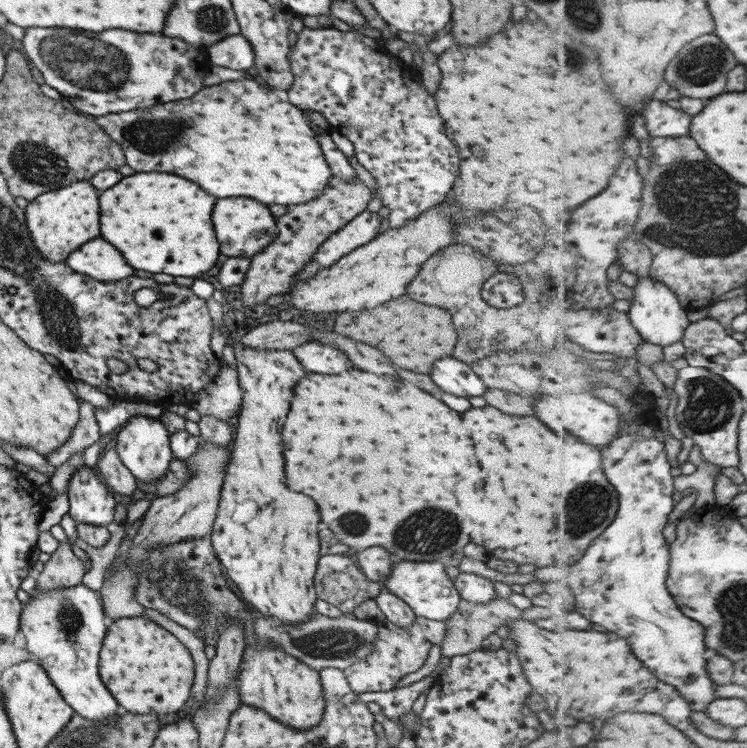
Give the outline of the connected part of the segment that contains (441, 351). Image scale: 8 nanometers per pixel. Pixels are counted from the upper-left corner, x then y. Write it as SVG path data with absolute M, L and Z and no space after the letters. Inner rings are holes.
M408 296L390 300L374 310L341 312L334 320L336 320L334 330L338 334L350 336L352 340L366 342L378 348L400 368L412 370L418 374L428 374L438 358L450 356L458 340L450 314L446 310L436 308L436 306L416 304Z

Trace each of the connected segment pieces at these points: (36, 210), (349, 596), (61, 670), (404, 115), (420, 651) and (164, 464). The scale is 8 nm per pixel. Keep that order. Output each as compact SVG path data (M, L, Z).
M88 180L38 195L25 206L25 219L33 243L44 261L65 263L71 252L100 236L98 232L98 192Z
M326 554L318 560L316 574L313 578L316 597L340 609L346 615L352 615L353 610L365 601L376 599L381 594L383 584L370 580L350 559L343 554Z
M83 583L68 588L34 591L30 601L22 609L19 629L24 633L28 652L40 660L41 667L48 673L54 686L73 710L84 718L113 727L121 710L117 700L106 688L99 675L99 652L108 627L108 618L98 591Z
M333 26L304 27L297 37L289 56L294 80L287 91L288 102L303 111L320 112L334 130L352 142L357 161L374 177L373 194L390 210L390 226L398 228L443 202L459 180L460 158L458 148L444 132L444 122L436 110L435 98L426 90L419 72L389 53L375 38L355 30L342 32Z
M416 616L415 623L406 628L396 626L387 619L376 620L376 624L379 626L379 631L377 640L375 640L375 649L365 656L364 660L355 662L343 670L350 688L358 695L361 692L392 690L401 678L422 668L430 649L434 645L440 646L447 635L445 621L422 618L421 616Z
M136 415L130 418L122 429L118 431L116 440L118 440L115 449L119 454L122 464L136 478L137 482L150 484L158 482L164 474L167 474L172 460L175 458L171 449L168 430L164 427L158 417Z

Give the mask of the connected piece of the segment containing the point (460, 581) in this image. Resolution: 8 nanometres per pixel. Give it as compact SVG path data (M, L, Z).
M460 572L453 583L461 599L472 603L490 603L499 598L493 582L473 573Z

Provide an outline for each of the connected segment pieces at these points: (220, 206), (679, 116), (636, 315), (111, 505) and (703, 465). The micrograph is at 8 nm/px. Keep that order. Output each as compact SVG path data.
M242 196L218 200L214 206L212 220L214 220L220 252L226 256L252 258L258 252L262 252L266 245L272 243L277 235L276 220L270 214L270 210L264 204L250 198L242 198Z
M654 99L646 106L644 117L651 137L686 137L692 134L693 116L684 109L673 108L666 101Z
M639 277L634 287L635 295L629 310L629 315L636 328L643 334L646 342L670 346L674 342L685 339L686 330L693 323L688 321L689 310L686 310L678 293L664 281L652 277Z
M86 465L76 468L74 474L72 474L70 484L68 484L68 499L70 506L67 513L75 520L76 524L92 524L92 526L106 527L114 522L116 498L108 493L107 486L96 478L92 468Z
M702 457L700 462L696 462L697 471L690 476L681 475L676 478L677 490L684 491L687 488L697 490L699 500L697 501L697 508L706 508L711 504L716 503L716 478L722 475L722 467L714 463L706 462L705 457Z

